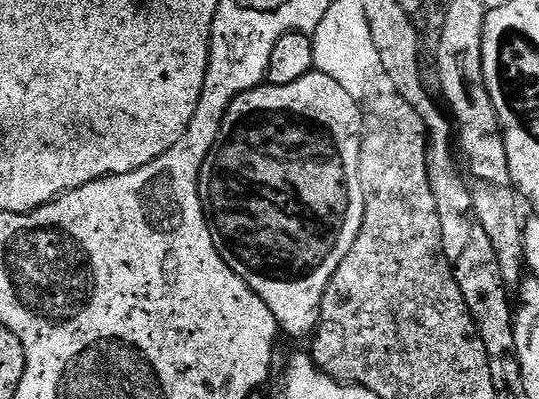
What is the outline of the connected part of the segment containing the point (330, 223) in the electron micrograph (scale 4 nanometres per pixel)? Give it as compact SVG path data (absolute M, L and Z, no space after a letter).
M318 71L306 73L297 83L284 85L268 85L266 83L257 89L251 89L233 99L233 103L225 111L221 127L217 131L215 146L209 151L199 176L199 194L203 210L211 227L213 243L225 259L225 263L254 293L269 307L275 316L275 324L291 337L303 337L314 334L319 323L319 308L325 295L325 287L333 279L337 267L341 267L341 259L349 255L349 247L357 243L357 235L361 231L361 223L365 215L365 195L361 191L359 178L359 137L363 133L363 118L361 105L352 95L341 87L340 83Z

